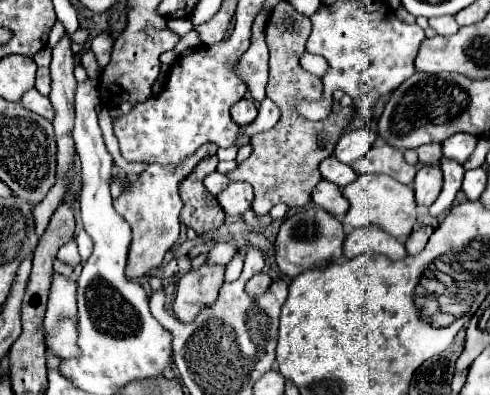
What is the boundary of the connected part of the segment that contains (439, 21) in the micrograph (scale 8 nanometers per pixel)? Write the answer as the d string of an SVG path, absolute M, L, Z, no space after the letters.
M452 15L432 17L432 19L428 19L428 23L440 35L450 35L450 33L456 33L458 31L458 23L456 23L456 19Z

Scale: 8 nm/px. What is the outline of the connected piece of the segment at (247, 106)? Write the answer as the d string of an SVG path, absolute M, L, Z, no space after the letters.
M240 99L238 103L234 103L232 109L230 109L230 113L232 113L232 119L238 125L250 125L256 119L256 115L258 115L256 105L250 99Z

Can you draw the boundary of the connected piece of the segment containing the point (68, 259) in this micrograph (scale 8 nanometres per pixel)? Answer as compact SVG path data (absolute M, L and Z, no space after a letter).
M73 239L59 249L57 259L75 268L81 262L81 260L77 260L77 255L78 249L76 247L76 241Z

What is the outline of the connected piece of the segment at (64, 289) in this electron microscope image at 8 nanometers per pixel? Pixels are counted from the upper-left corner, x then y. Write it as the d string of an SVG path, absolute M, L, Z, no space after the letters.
M54 273L48 309L44 319L46 347L52 355L68 361L80 355L78 349L78 305L76 305L76 281Z

